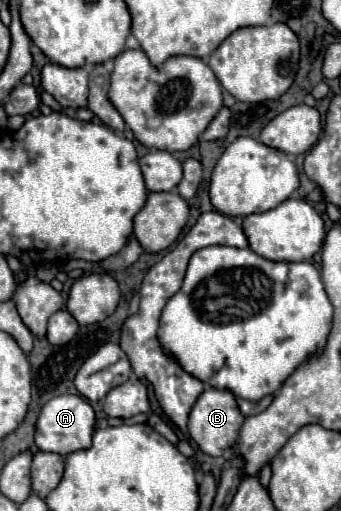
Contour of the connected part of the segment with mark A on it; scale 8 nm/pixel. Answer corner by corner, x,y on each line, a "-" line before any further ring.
76,394
56,396
56,398
52,398
50,402
46,402
46,404
42,406
42,412
40,412
38,422
36,422
34,440
36,440
36,446
38,446
40,450
66,456
66,454
70,454
70,452
90,448
94,424
96,424
94,410
92,410
92,406
88,404
86,398
76,396

